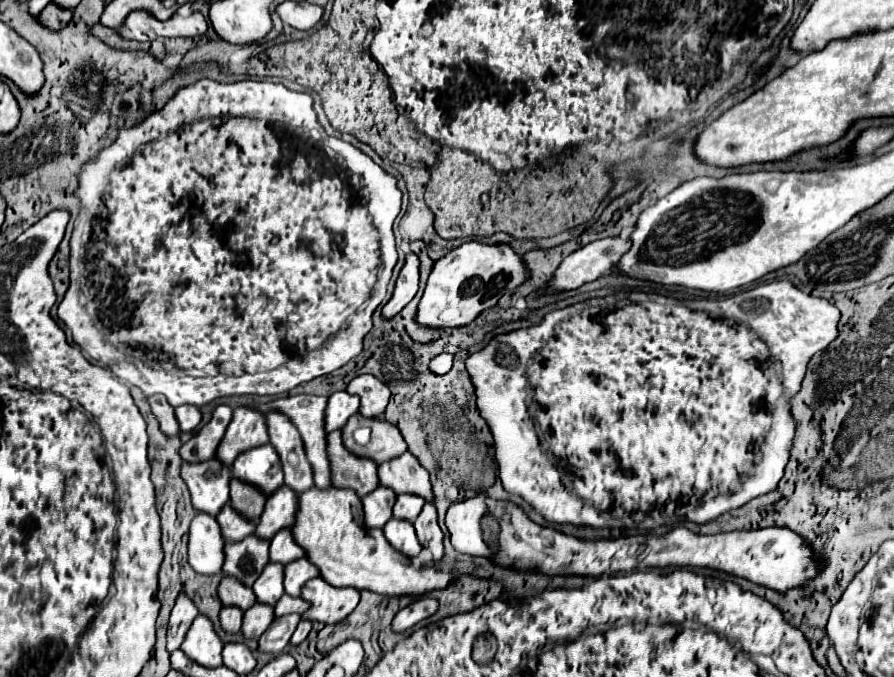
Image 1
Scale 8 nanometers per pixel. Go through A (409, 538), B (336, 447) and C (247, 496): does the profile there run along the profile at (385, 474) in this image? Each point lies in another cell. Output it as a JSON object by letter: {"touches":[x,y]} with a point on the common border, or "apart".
{"A":"apart","B":{"touches":[378,476]},"C":"apart"}

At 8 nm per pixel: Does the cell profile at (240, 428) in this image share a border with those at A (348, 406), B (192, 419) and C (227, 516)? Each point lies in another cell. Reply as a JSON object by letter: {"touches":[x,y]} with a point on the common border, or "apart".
{"A":"apart","B":"apart","C":"apart"}

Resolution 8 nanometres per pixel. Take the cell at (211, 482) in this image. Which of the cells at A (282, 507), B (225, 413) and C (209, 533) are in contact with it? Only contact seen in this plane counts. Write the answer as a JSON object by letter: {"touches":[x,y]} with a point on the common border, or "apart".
{"A":"apart","B":{"touches":[199,463]},"C":{"touches":[208,513]}}

